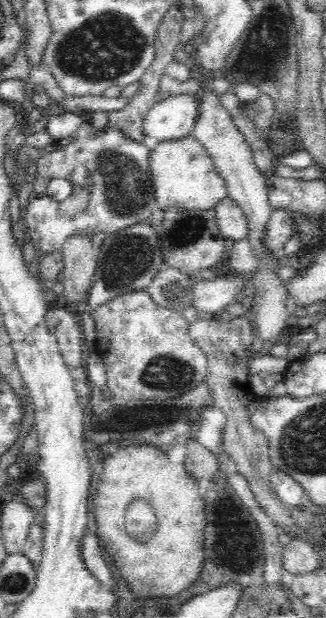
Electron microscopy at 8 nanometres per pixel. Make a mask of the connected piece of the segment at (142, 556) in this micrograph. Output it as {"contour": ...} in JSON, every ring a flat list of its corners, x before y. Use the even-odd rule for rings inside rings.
{"contour":[[189,439,186,444,186,458,183,466,178,464,172,464,169,462,167,458,166,451,164,448,154,447,153,445,143,445,143,446,129,446,122,447,117,453,114,455,109,455,107,459,104,461,104,468,97,473,98,478,98,487,96,488,96,493,94,494,93,501,95,502,95,527,92,530,96,533,97,538,103,541,103,545,105,545,105,553,109,553,111,555,111,559,113,559,113,565,115,565,115,569,117,569,117,573,119,573,119,577,127,583,127,587,129,587,129,591,137,597,137,599,159,599,159,597,175,597,175,595,179,595,179,593,183,593,183,591,187,591,189,587,193,587,195,585,195,581,199,579,199,575,201,575,201,571,203,571,203,561,205,561,205,557,203,557,203,541,204,541,204,533,205,533,205,525,206,523,206,514,205,514,205,505,203,500,201,499,200,494,198,493,198,481,199,479,209,479,212,481,212,477,217,473,218,469,218,460,214,454,207,451,205,447,203,447,198,441],[135,501,145,501,145,503,149,503,149,505,145,505,145,503,139,503,137,507,129,507,131,503,135,503],[127,507,129,507,129,513,127,513],[125,513,127,513,127,527,129,527,129,531,131,533,139,533,139,535,143,535,143,537,149,537,151,535,151,529,153,529,153,525,151,523,155,523,155,517,157,517,157,531,155,531,155,535,149,539,149,543,137,543,137,541,129,541,129,533,127,533,127,529,125,529,125,525,123,525,123,519,125,519]]}

